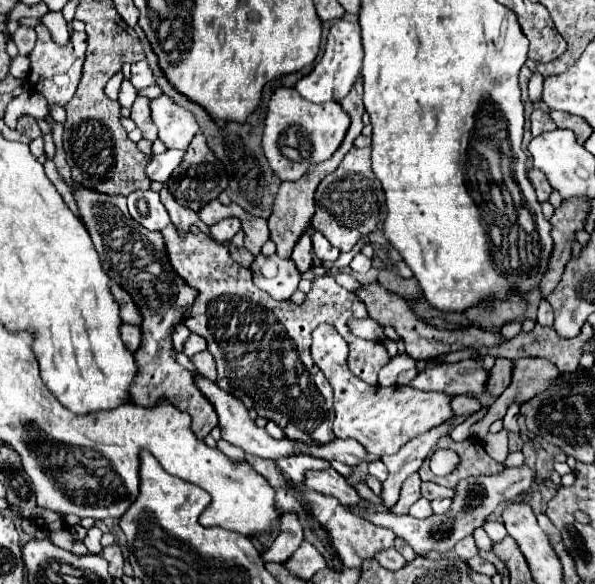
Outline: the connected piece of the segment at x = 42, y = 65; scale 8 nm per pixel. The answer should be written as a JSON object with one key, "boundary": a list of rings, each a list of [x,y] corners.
{"boundary":[[[38,25],[36,33],[38,33],[38,41],[36,41],[34,51],[30,53],[32,69],[30,69],[30,75],[28,75],[28,85],[30,85],[30,89],[42,93],[48,99],[50,105],[52,103],[66,105],[72,99],[72,95],[76,93],[78,81],[80,81],[80,75],[82,75],[82,63],[84,63],[84,57],[86,57],[84,55],[86,53],[86,33],[74,33],[66,47],[56,45],[44,25]]]}

